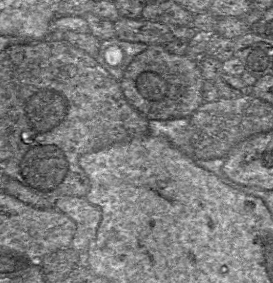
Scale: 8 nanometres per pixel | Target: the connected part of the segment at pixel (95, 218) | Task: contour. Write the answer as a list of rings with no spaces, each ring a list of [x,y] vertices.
[[[75,196],[57,198],[53,207],[66,214],[76,224],[71,248],[80,253],[86,253],[91,242],[96,238],[102,218],[101,209],[89,203],[85,197]]]

